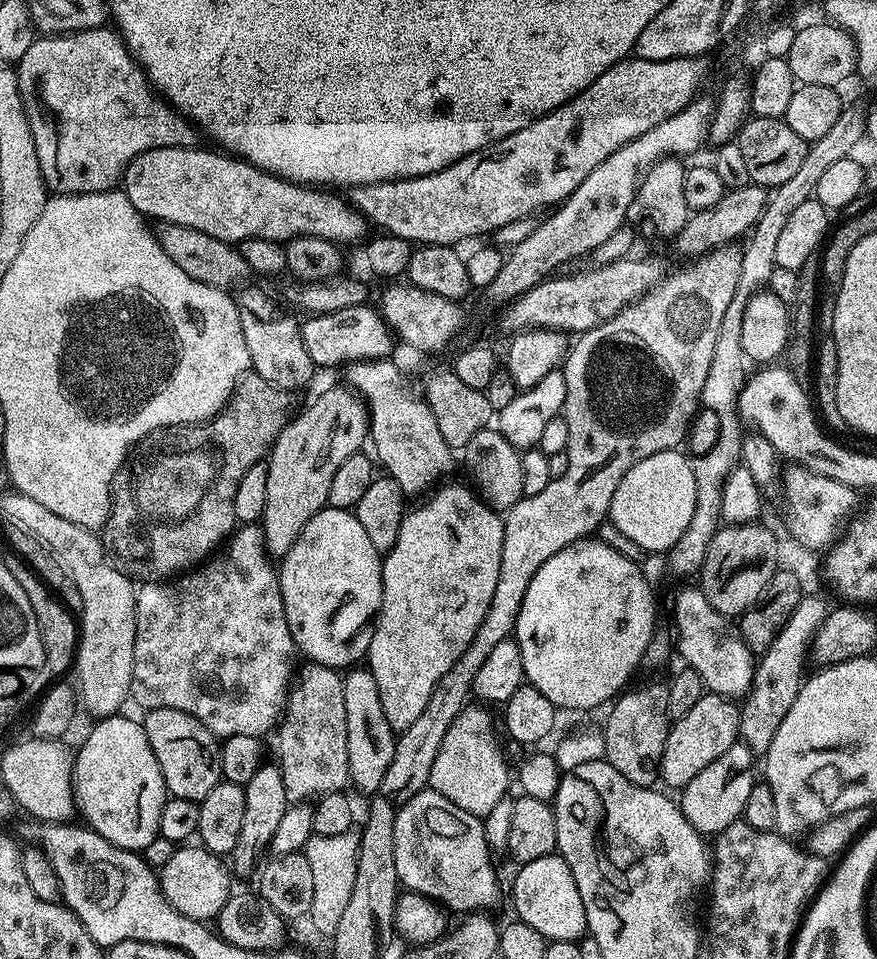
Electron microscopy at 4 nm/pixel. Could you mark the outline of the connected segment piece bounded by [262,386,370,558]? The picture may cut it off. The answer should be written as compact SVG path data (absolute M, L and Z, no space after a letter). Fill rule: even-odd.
M351 387L328 388L309 408L289 419L266 457L266 506L262 517L264 545L273 557L283 558L298 534L328 504L330 482L338 466L365 447L370 417L363 399Z

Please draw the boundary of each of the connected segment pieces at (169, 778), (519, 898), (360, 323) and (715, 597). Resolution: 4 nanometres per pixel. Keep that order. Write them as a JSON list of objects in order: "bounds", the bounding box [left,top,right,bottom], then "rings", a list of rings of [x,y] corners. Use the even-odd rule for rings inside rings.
[{"bounds":[142,708,222,802],"rings":[[[149,708],[143,715],[142,723],[146,730],[146,738],[150,742],[150,750],[154,750],[154,758],[158,758],[164,785],[168,787],[168,795],[197,802],[204,800],[210,794],[210,790],[222,780],[221,741],[213,732],[206,730],[206,726],[198,722],[198,718],[182,710]]]},{"bounds":[512,854,588,942],"rings":[[[559,854],[546,858],[534,858],[534,862],[526,862],[515,870],[517,872],[512,880],[512,904],[516,907],[515,915],[523,924],[534,926],[534,930],[538,930],[538,934],[542,934],[549,942],[553,940],[579,941],[588,932],[586,909],[582,906],[582,897],[578,894],[574,874],[570,874],[570,866]]]},{"bounds":[300,303,394,369],"rings":[[[367,303],[350,306],[348,309],[334,310],[333,313],[322,313],[320,315],[309,315],[307,319],[300,325],[300,333],[302,334],[302,342],[306,346],[306,354],[310,354],[313,364],[317,369],[336,368],[354,364],[362,360],[387,360],[393,354],[392,340],[394,341],[394,333],[388,327],[387,321],[383,315],[375,307],[370,308]]]},{"bounds":[698,522,780,618],"rings":[[[753,522],[750,524],[721,526],[717,528],[714,538],[706,550],[704,565],[702,565],[698,573],[698,584],[705,598],[710,602],[710,606],[721,612],[723,616],[729,618],[743,616],[747,608],[754,606],[754,602],[758,602],[762,590],[766,590],[770,578],[774,578],[774,574],[778,570],[779,564],[776,563],[780,560],[780,544],[776,541],[775,534],[770,529],[763,528],[762,525],[763,523]]]}]

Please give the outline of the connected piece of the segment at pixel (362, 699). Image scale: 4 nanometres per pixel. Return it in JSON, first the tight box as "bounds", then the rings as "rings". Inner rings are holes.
{"bounds":[342,666,397,794],"rings":[[[356,666],[344,676],[342,694],[346,698],[346,754],[351,787],[367,794],[379,793],[382,777],[394,758],[397,733],[393,732],[378,698],[378,682],[374,682],[367,667]]]}

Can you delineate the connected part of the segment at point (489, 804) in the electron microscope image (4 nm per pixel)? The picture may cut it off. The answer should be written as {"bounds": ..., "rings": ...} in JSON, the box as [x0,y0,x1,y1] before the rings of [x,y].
{"bounds":[428,706,508,818],"rings":[[[484,706],[472,707],[465,707],[458,718],[454,718],[450,730],[446,730],[446,738],[442,738],[428,783],[431,791],[450,798],[454,806],[462,806],[462,810],[482,818],[490,814],[500,800],[505,799],[508,768],[504,765],[504,756],[500,753],[500,744],[492,729],[492,716],[488,713],[491,711]]]}

